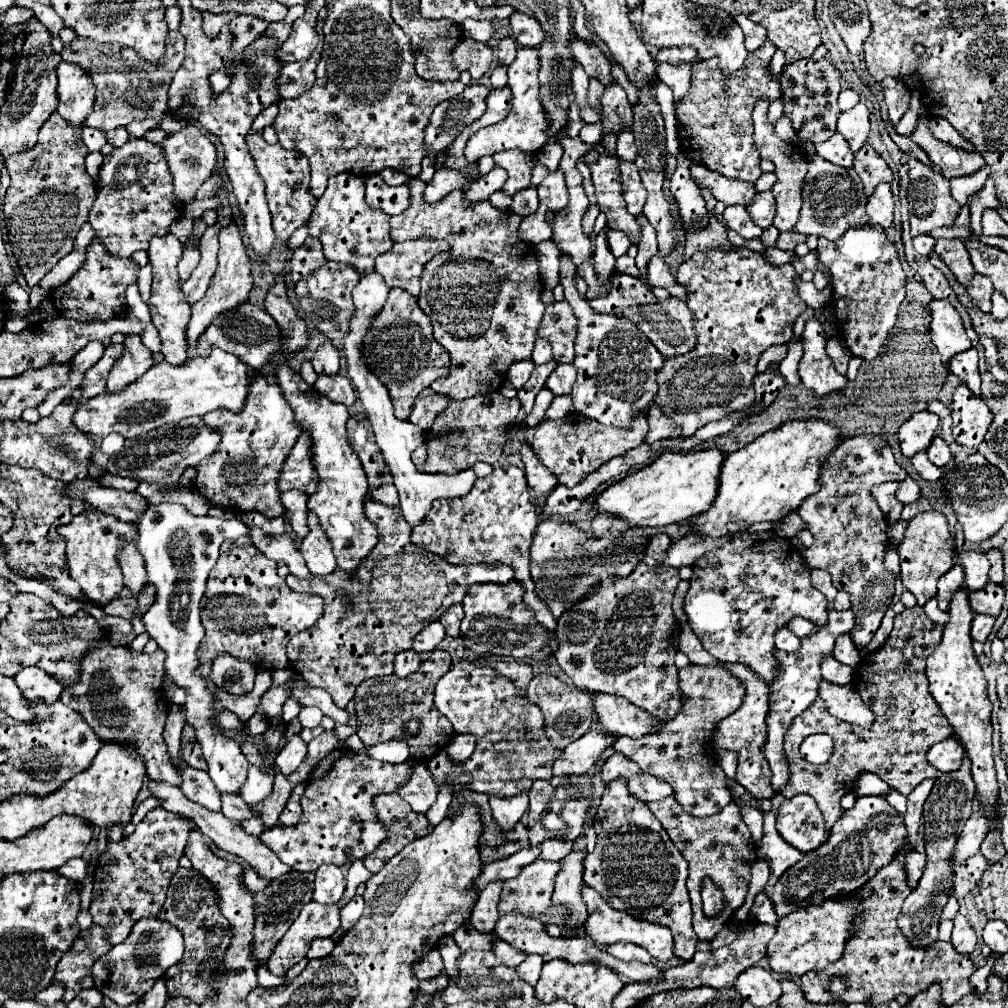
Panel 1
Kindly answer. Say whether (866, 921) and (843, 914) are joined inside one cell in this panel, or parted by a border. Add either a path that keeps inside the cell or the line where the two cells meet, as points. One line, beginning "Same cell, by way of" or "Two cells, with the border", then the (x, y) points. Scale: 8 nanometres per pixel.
Two cells, with the border (828, 967), (838, 961), (843, 955), (846, 941), (849, 941), (851, 934), (853, 934), (853, 924), (860, 910), (858, 902), (848, 897)

